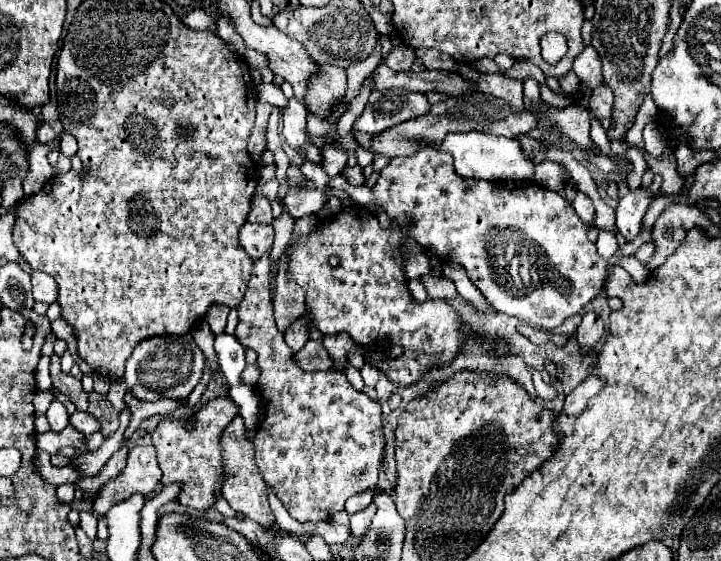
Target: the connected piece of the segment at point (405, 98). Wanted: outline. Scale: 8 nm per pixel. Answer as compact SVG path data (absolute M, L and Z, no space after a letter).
M374 90L368 98L364 114L354 122L354 128L368 134L380 134L428 112L430 102L426 94L410 90Z

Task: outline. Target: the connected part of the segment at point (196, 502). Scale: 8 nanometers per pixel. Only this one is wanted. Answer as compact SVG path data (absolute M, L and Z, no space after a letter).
M228 396L214 398L196 410L190 418L194 424L192 430L186 430L188 418L162 418L162 422L152 432L152 444L158 452L158 466L162 470L162 486L180 484L180 492L176 502L182 506L190 506L198 512L208 510L222 492L224 484L224 470L222 470L222 450L220 450L220 436L226 426L238 416L238 406Z

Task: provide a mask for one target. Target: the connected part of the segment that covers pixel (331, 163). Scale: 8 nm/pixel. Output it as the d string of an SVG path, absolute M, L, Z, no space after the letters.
M332 146L322 150L322 168L328 172L328 176L340 174L344 170L346 162L348 162L348 154L344 154Z

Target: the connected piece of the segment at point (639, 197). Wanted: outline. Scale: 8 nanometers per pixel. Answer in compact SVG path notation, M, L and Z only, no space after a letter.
M656 174L654 180L650 182L650 186L640 186L636 190L630 190L628 196L618 200L616 226L618 226L618 232L628 242L632 242L642 232L644 214L652 202L652 198L660 192L660 186L662 186L662 176Z

